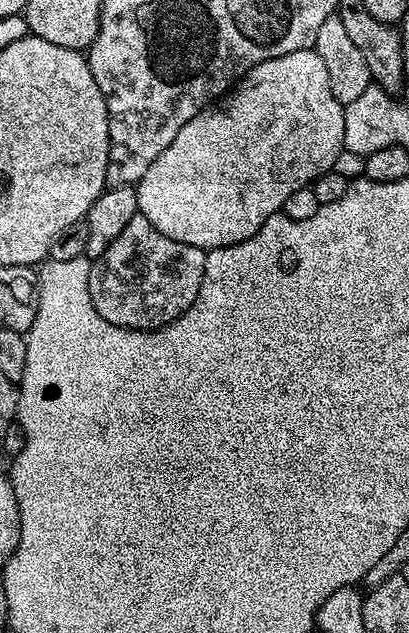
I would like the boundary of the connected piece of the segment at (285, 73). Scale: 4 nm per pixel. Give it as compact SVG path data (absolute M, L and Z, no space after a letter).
M294 50L294 54L282 54L282 58L270 58L258 66L254 66L240 77L238 83L223 98L215 101L211 106L203 108L182 130L178 130L174 142L158 154L158 158L150 165L150 170L142 174L142 178L134 185L138 194L139 215L154 226L154 230L166 234L166 238L174 238L174 242L186 242L186 246L198 246L205 250L213 248L225 248L234 246L238 242L246 242L246 238L253 236L266 222L266 218L277 215L280 208L291 196L296 196L300 191L307 189L322 174L333 171L337 167L336 159L344 152L344 105L334 98L330 91L330 77L326 74L326 65L322 63L322 58L318 58L315 50Z

